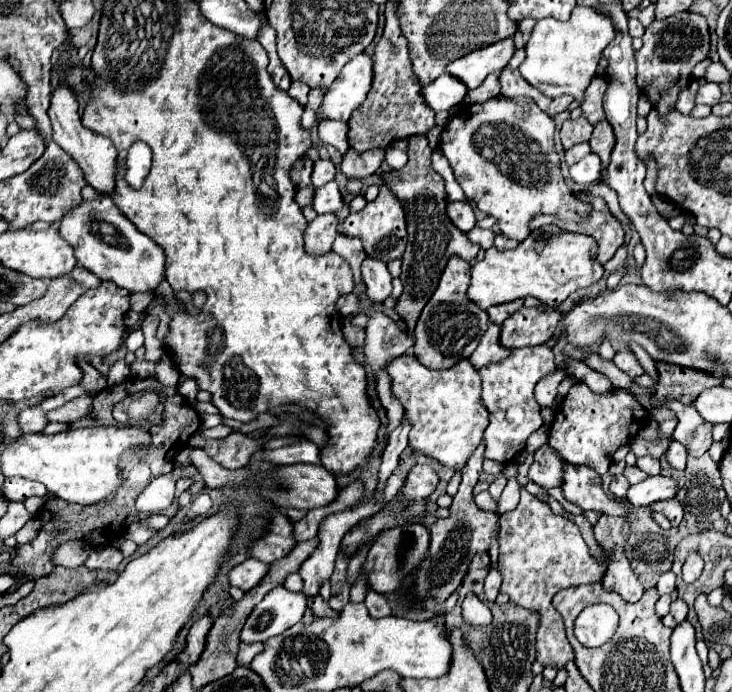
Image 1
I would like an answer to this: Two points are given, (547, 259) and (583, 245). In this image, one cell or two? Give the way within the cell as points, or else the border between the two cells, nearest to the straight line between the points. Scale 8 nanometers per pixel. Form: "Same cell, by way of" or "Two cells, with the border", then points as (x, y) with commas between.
Same cell, by way of (565, 250)

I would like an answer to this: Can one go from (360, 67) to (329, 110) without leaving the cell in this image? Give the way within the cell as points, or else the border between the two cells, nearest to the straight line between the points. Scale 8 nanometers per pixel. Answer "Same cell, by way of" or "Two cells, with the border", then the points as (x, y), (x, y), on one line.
Same cell, by way of (344, 88)

